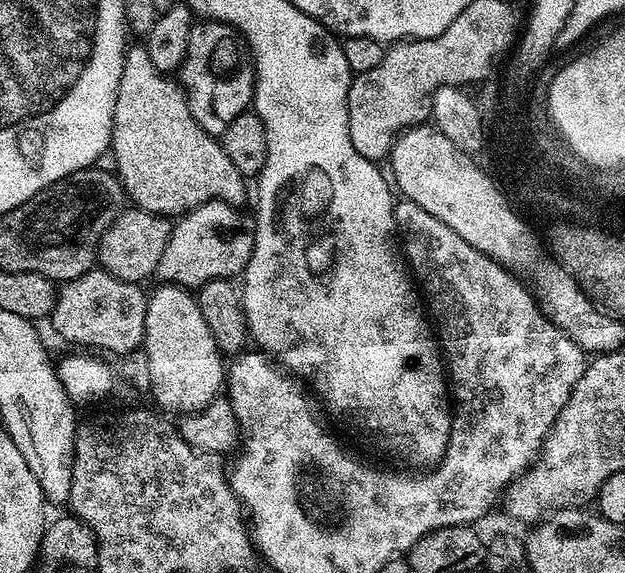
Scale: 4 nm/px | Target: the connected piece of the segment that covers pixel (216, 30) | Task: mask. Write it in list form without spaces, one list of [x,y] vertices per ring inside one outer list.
[[[202,19],[194,23],[191,38],[187,42],[187,54],[179,69],[179,83],[185,89],[195,122],[199,122],[199,126],[203,126],[207,134],[219,138],[223,130],[231,126],[233,119],[253,103],[253,61],[243,47],[237,29],[232,28],[230,24],[221,23],[220,20]]]

